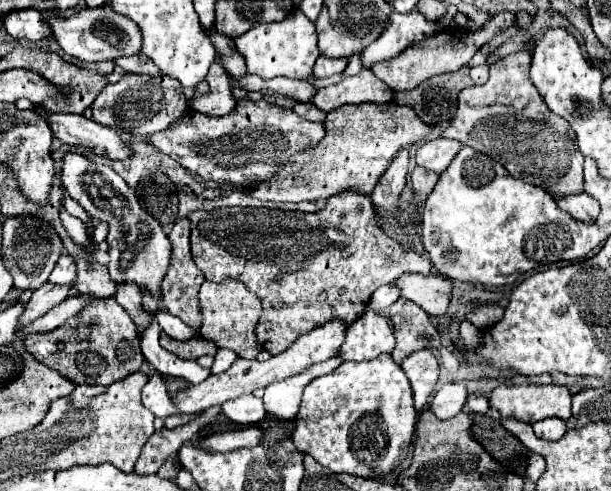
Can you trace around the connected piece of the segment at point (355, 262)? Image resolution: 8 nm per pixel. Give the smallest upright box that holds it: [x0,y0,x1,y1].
[187,190,431,354]

